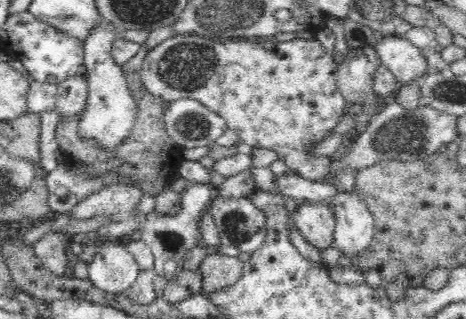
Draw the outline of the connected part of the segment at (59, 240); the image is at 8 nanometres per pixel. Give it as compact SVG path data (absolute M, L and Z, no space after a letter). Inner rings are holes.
M54 232L45 233L32 245L34 255L43 263L43 266L54 275L66 275L66 269L72 262L69 250L69 238Z

